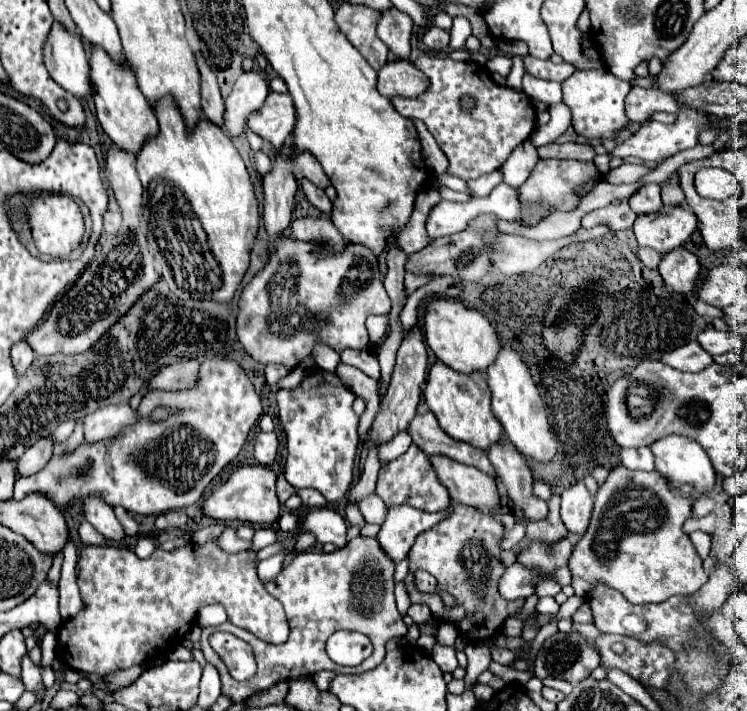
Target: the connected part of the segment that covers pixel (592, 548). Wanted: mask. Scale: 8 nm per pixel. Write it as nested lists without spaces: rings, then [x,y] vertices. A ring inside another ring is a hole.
[[[622,464],[614,466],[606,482],[598,486],[590,526],[584,532],[584,536],[578,540],[574,554],[570,558],[572,586],[576,594],[586,596],[586,592],[590,592],[594,582],[610,584],[614,590],[622,592],[626,600],[630,600],[632,604],[660,602],[676,594],[686,596],[698,592],[708,582],[708,574],[702,566],[702,558],[698,558],[692,540],[682,530],[684,520],[692,516],[694,502],[690,494],[692,494],[690,486],[680,486],[672,490],[670,482],[656,470],[642,472],[642,470],[628,470]]]

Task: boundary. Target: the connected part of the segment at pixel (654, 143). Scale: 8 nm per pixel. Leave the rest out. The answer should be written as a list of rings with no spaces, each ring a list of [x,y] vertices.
[[[682,110],[676,118],[674,124],[662,124],[662,122],[654,122],[654,120],[648,120],[642,124],[642,128],[638,132],[634,132],[626,142],[618,144],[612,152],[612,156],[618,156],[618,158],[640,158],[644,162],[662,162],[670,156],[674,156],[676,152],[680,150],[686,150],[686,148],[694,148],[698,144],[698,130],[708,126],[708,116],[704,116],[702,112],[694,112],[694,110]]]

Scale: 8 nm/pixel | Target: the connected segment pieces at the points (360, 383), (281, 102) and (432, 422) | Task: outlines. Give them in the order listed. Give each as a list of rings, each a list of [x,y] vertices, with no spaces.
[[[342,362],[338,364],[336,374],[356,396],[360,396],[366,402],[366,410],[360,416],[360,424],[358,424],[358,436],[360,436],[362,444],[368,444],[368,430],[372,428],[374,416],[376,416],[378,406],[380,406],[380,400],[378,400],[378,394],[376,394],[378,382],[372,380],[370,376],[366,376],[364,372],[360,372],[358,368],[346,366]]]
[[[270,92],[262,108],[252,112],[246,124],[256,134],[266,138],[276,150],[280,150],[280,146],[296,126],[296,110],[292,96],[288,92],[286,94]]]
[[[432,412],[426,414],[416,414],[412,418],[412,422],[408,424],[408,434],[412,436],[414,444],[424,450],[428,456],[448,456],[456,462],[462,464],[470,464],[476,466],[478,470],[494,476],[494,468],[486,456],[486,452],[482,450],[474,450],[474,446],[466,444],[466,442],[458,442],[454,438],[450,438],[440,426],[438,420]]]

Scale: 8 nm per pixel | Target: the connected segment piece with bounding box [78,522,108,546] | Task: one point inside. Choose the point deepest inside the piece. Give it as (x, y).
(88, 535)

